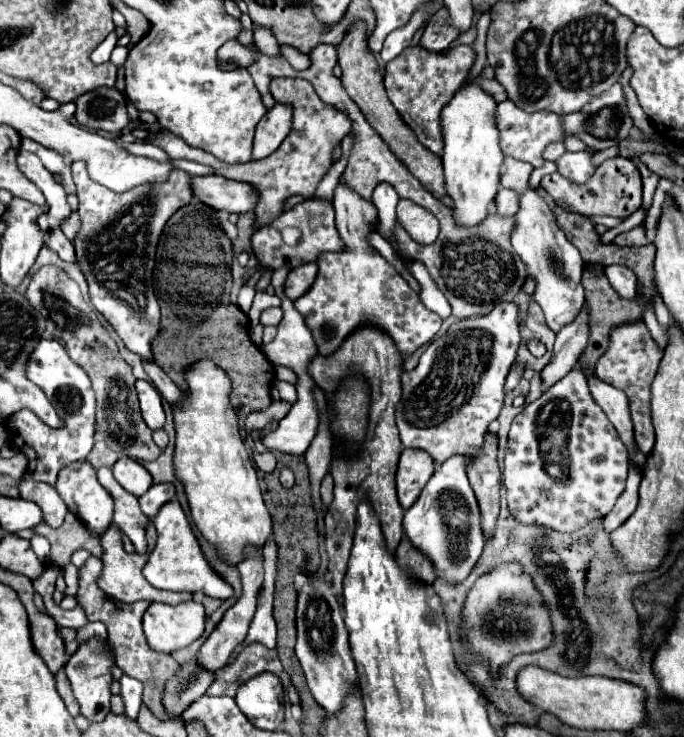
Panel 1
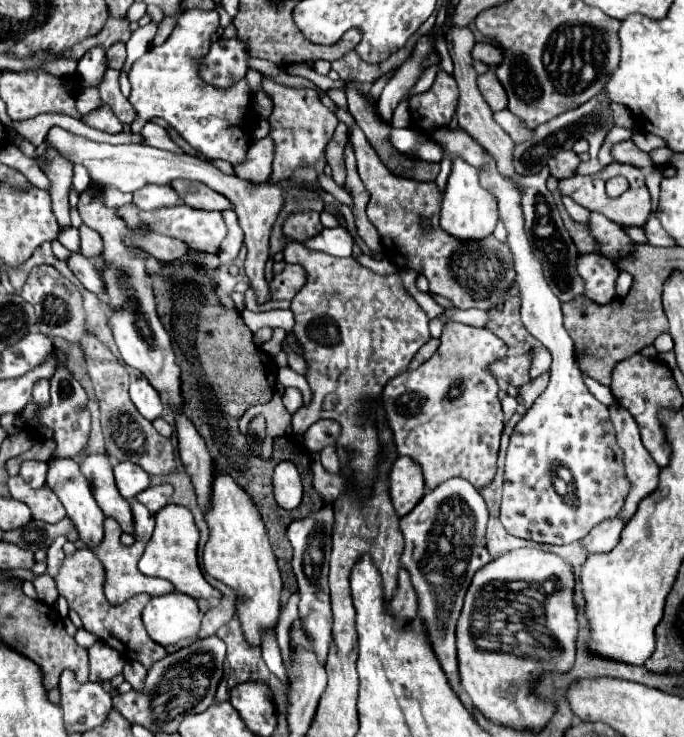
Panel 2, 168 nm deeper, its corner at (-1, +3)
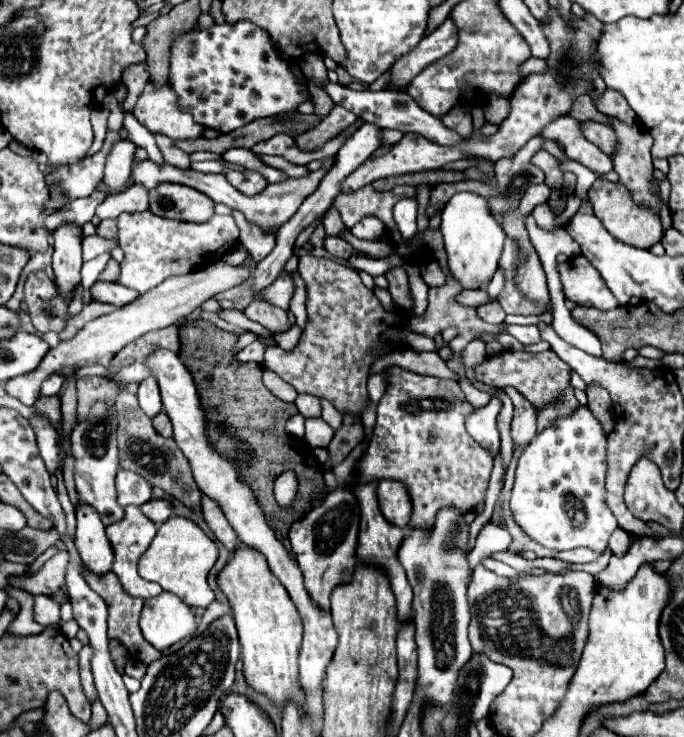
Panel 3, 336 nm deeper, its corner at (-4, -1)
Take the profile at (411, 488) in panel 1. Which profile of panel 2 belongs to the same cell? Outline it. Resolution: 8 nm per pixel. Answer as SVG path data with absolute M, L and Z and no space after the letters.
M397 458L389 470L389 496L395 514L403 518L409 514L417 502L425 496L425 482L421 468L411 462L411 458Z

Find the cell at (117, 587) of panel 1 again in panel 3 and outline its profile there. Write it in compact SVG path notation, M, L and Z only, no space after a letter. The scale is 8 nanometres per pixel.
M126 506L126 516L124 516L120 522L116 522L116 524L106 526L106 536L108 536L108 540L110 540L112 548L114 548L112 572L118 576L118 580L120 580L124 592L130 594L130 596L144 598L144 600L150 600L150 598L158 596L158 594L162 592L162 586L156 584L156 582L148 582L148 580L144 580L144 578L138 574L138 560L140 560L140 556L148 550L150 542L154 540L154 536L156 536L156 524L154 524L150 518L146 518L140 508L136 508L136 506Z

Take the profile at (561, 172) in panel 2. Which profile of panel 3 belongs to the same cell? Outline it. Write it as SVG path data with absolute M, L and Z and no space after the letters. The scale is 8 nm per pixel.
M540 150L538 156L534 158L534 162L536 162L536 166L540 166L544 170L546 184L550 188L562 188L562 176L564 176L564 172L562 172L562 166L560 166L558 158L554 158L552 154L548 154L546 150Z

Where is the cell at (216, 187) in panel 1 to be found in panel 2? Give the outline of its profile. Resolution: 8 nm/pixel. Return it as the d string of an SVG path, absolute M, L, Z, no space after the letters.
M173 180L169 182L173 186L173 190L177 190L179 198L183 204L197 208L197 210L227 210L231 208L231 202L227 198L223 198L219 192L211 190L209 186L201 184L201 182L189 182L189 180Z

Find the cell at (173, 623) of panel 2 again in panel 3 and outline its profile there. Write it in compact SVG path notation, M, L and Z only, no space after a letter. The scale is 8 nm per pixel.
M162 592L144 602L140 628L144 638L158 650L170 648L182 640L190 640L196 633L196 616L188 604L176 594Z

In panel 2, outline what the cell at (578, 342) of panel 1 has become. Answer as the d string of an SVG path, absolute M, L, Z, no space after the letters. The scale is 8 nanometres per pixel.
M541 376L541 378L531 380L529 384L525 384L525 386L517 388L517 398L521 398L521 400L523 400L525 410L529 410L529 408L533 406L535 398L537 398L545 388L547 388L547 382L549 382L549 376Z

